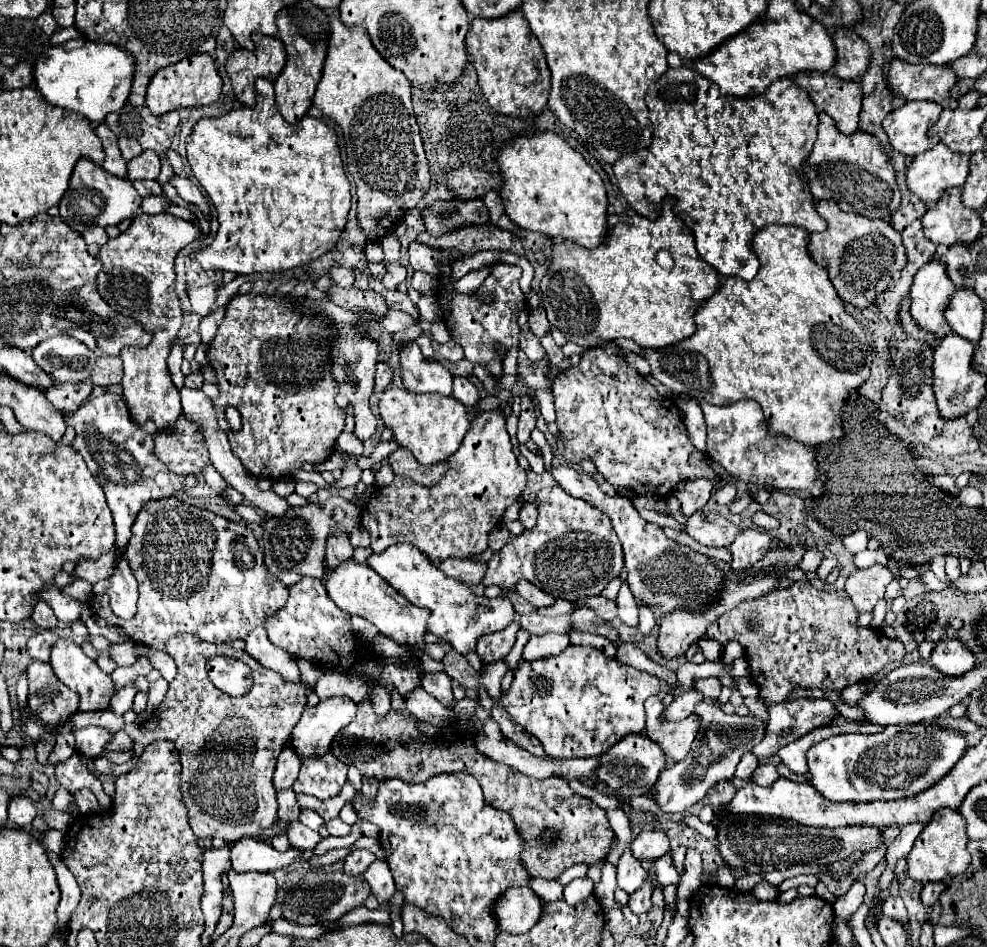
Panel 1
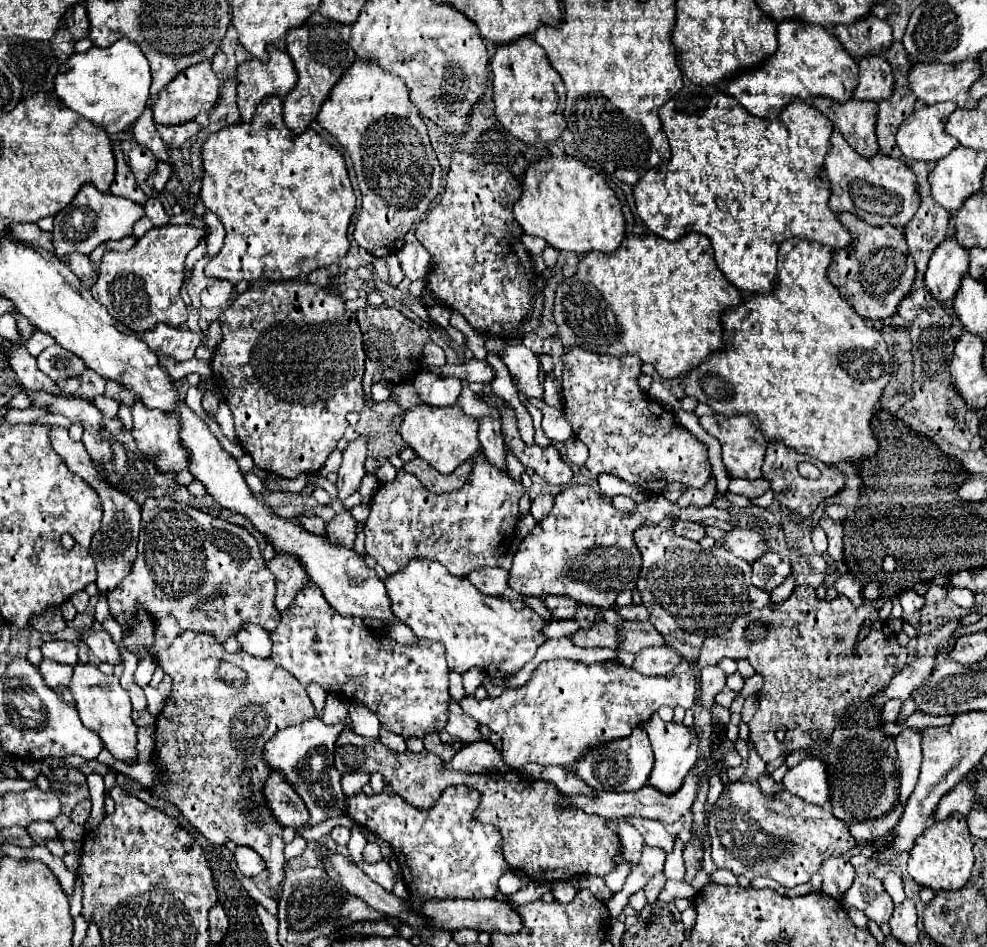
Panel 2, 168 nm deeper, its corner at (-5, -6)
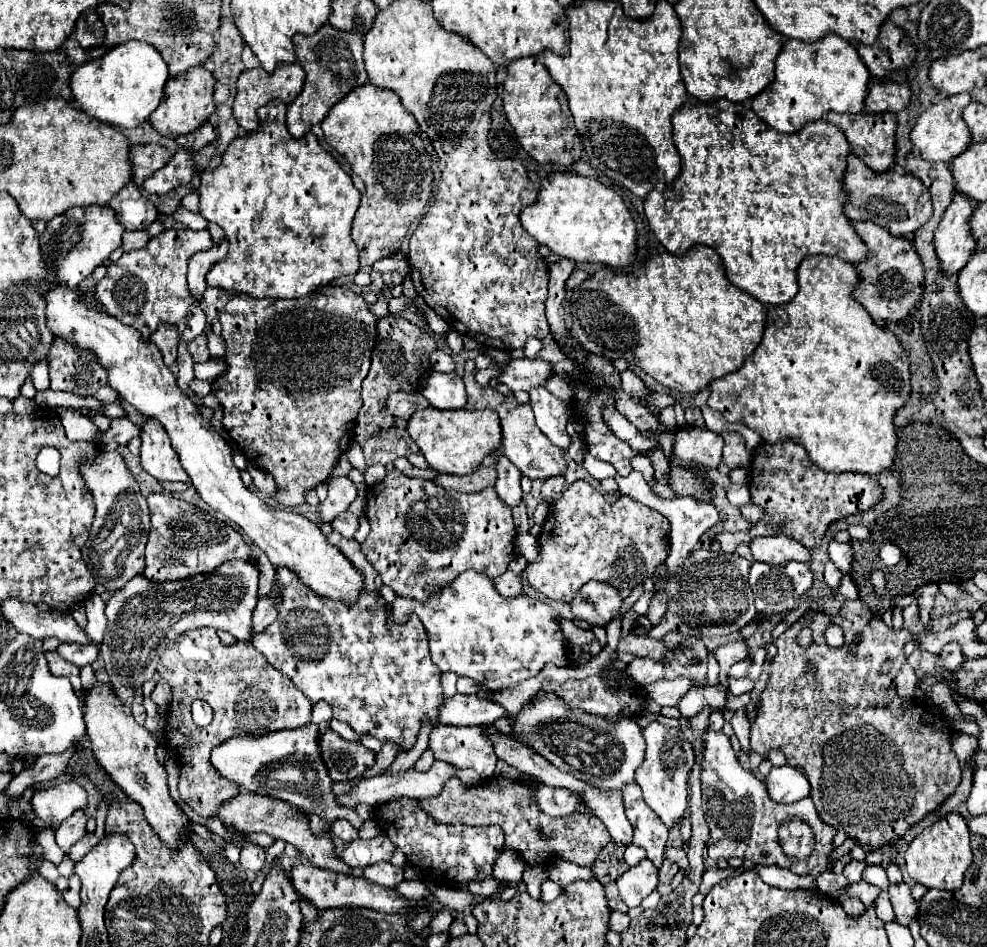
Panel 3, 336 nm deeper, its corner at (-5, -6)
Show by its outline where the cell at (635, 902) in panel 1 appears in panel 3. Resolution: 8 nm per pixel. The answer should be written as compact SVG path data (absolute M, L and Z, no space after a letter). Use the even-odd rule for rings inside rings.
M663 860L663 866L659 868L659 884L671 884L671 878L675 876L677 870L679 870L679 866L675 862Z

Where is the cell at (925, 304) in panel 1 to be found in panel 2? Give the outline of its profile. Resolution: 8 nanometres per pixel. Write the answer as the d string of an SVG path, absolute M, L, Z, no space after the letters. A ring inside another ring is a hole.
M949 234L943 244L939 244L929 260L929 268L925 272L925 284L931 290L933 298L941 302L951 302L961 276L969 270L969 250L957 244L955 236Z

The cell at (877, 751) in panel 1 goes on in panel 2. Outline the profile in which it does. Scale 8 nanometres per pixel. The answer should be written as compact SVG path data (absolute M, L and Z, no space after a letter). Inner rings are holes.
M805 758L797 766L789 768L783 786L791 794L803 798L809 804L817 804L827 808L829 806L829 778L827 778L827 766L823 760L817 758Z

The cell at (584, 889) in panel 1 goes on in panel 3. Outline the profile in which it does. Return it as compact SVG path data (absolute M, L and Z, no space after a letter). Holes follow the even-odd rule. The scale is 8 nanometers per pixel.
M547 878L547 880L541 884L541 900L551 902L551 900L555 900L559 894L563 894L563 888L561 888L559 884L555 884L553 880Z

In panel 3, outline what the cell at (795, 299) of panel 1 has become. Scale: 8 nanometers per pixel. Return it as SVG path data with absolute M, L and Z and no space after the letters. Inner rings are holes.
M835 256L803 258L797 268L799 292L791 302L767 308L763 338L753 354L739 370L709 384L709 408L721 412L729 422L749 426L765 442L775 444L789 438L803 444L811 462L825 472L879 474L891 468L897 446L893 414L909 398L909 360L899 340L877 326L867 310L851 298L857 280L855 266Z

